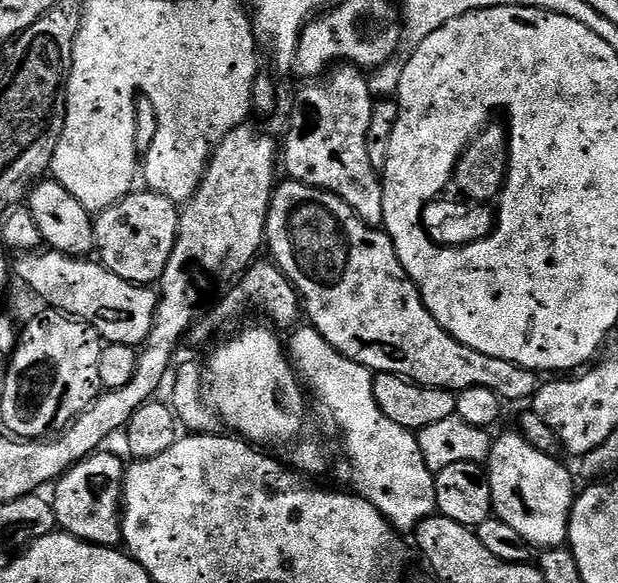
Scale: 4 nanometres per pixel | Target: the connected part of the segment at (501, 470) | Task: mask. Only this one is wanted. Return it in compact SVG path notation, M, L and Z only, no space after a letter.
M518 431L494 437L491 454L485 464L491 484L491 506L494 515L509 522L521 538L539 550L561 548L568 543L567 527L571 524L571 505L577 487L567 468L549 454L541 454Z

